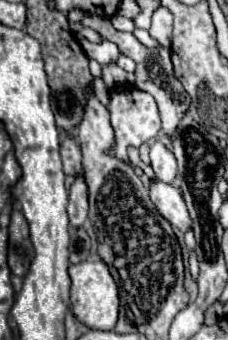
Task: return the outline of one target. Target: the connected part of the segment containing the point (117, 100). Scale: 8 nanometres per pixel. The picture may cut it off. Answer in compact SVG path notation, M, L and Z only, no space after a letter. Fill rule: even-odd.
M115 90L109 102L111 112L111 126L115 130L115 148L111 150L113 156L127 160L127 148L139 148L143 142L157 138L161 130L161 118L155 100L139 90Z

